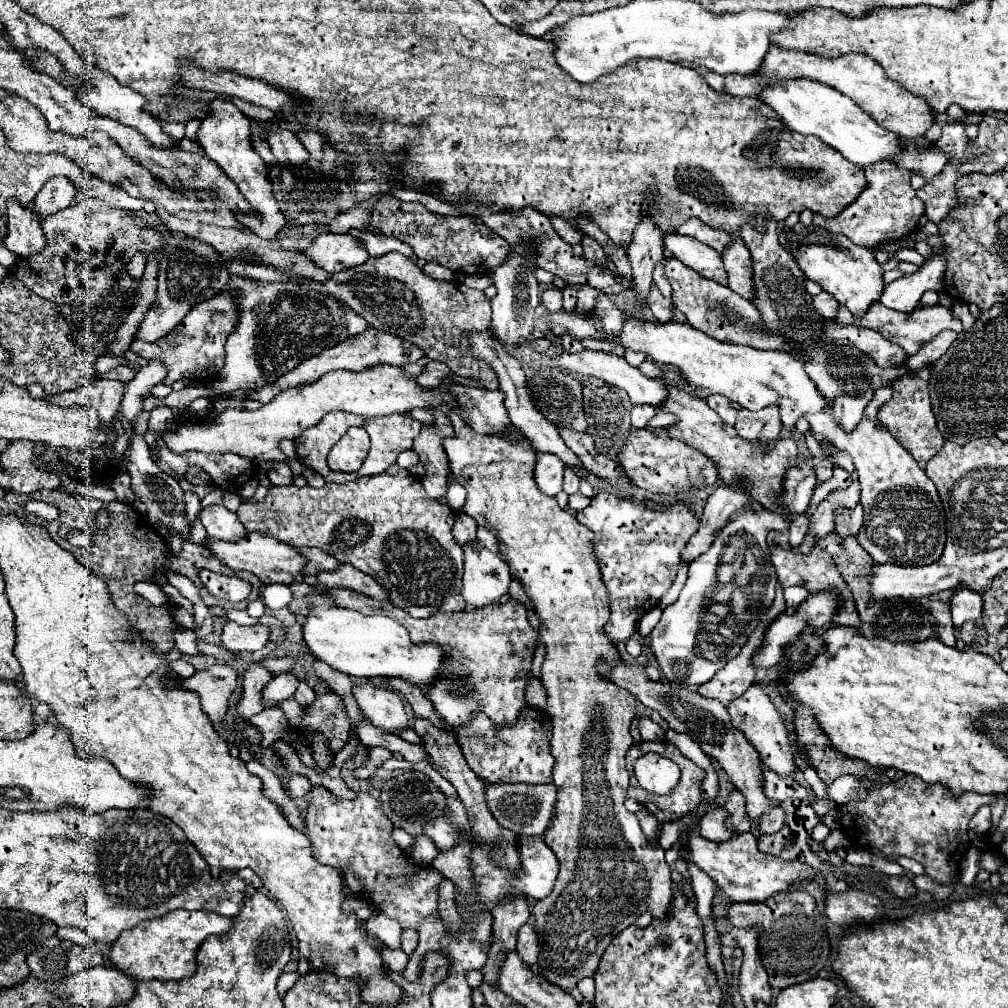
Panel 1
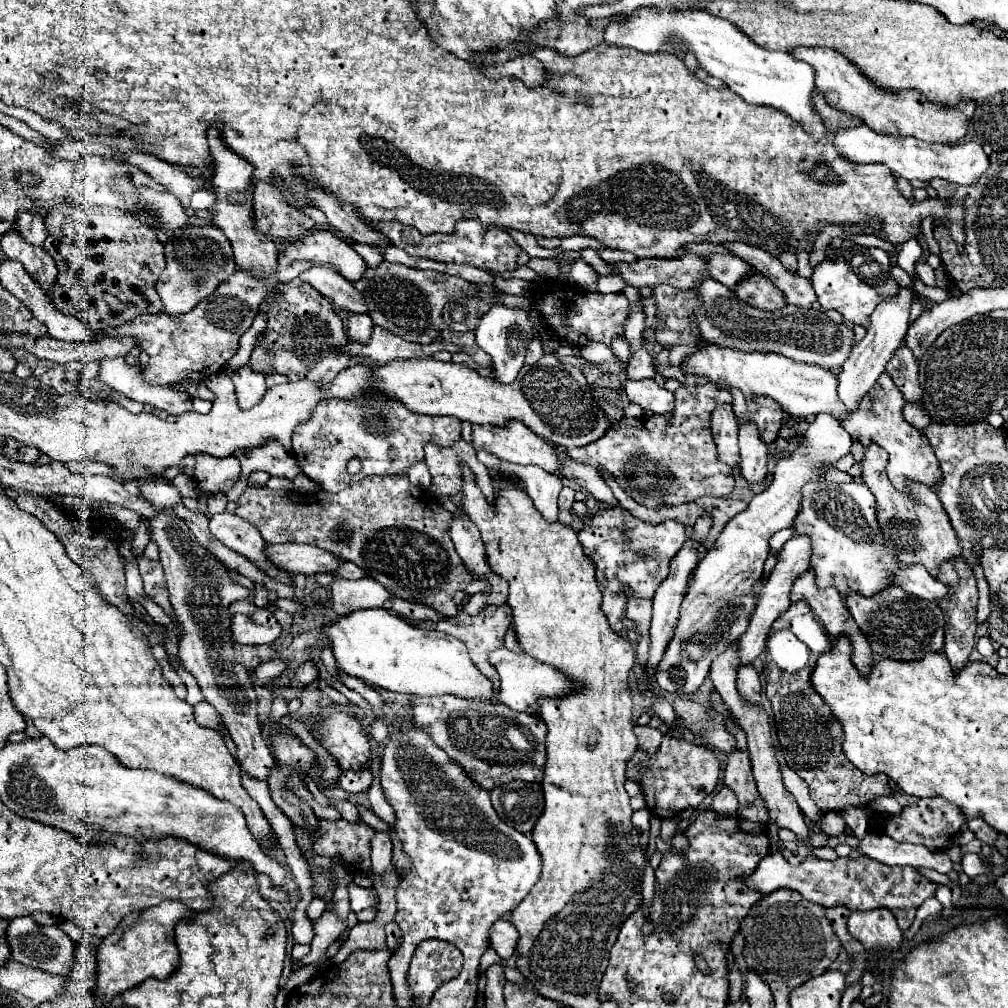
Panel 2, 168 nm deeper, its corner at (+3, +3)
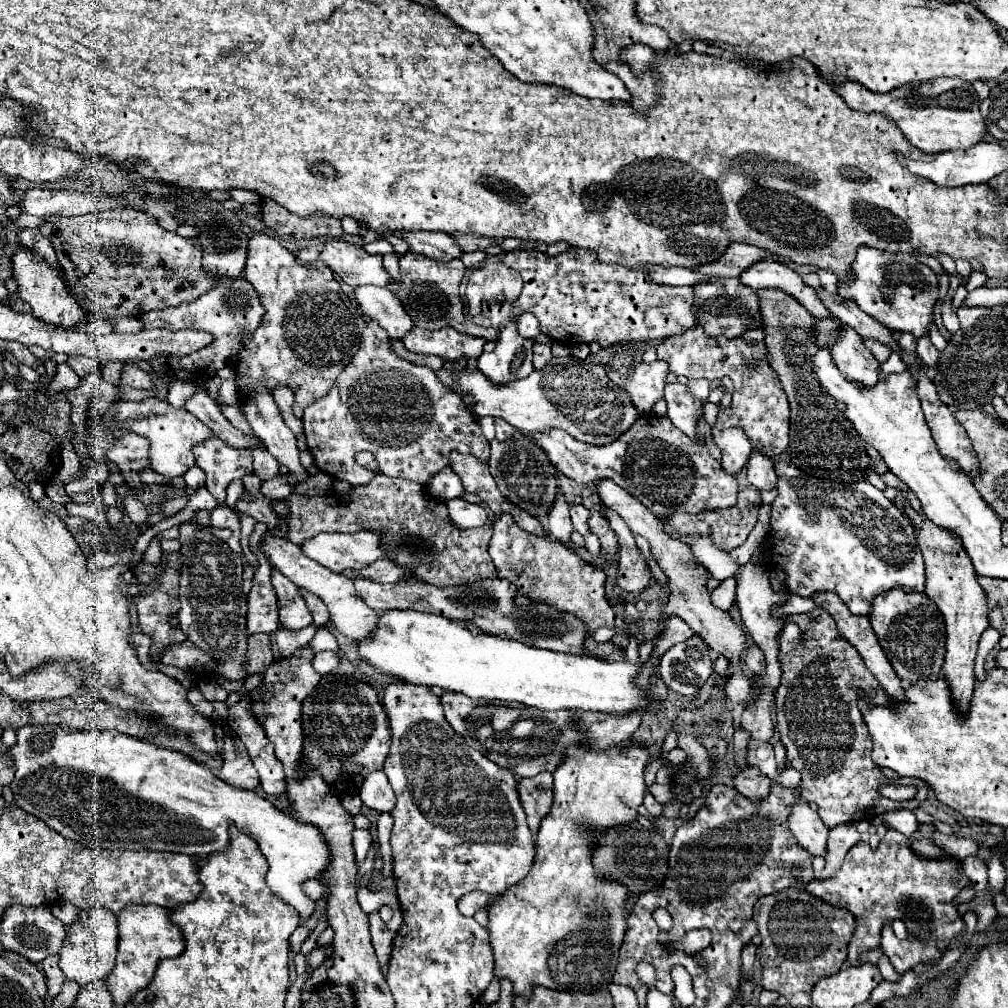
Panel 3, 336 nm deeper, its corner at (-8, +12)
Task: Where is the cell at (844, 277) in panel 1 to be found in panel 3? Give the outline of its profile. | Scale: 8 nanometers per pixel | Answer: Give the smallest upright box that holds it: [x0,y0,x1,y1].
[837,247,937,337]

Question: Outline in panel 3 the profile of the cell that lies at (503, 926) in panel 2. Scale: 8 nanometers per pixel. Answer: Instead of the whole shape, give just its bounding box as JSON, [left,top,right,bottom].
[459,891,489,917]

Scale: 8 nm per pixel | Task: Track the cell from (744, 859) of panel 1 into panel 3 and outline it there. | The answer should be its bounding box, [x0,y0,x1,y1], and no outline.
[805,829,969,965]

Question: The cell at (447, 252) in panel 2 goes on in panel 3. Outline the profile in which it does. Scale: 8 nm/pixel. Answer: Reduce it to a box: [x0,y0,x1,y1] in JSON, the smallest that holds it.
[455,235,501,253]

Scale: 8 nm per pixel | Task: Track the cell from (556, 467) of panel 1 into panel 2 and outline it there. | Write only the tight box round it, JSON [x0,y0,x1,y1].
[477,451,562,522]

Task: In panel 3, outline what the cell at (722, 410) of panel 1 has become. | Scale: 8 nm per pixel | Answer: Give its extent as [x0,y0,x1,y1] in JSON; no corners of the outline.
[713,427,753,475]

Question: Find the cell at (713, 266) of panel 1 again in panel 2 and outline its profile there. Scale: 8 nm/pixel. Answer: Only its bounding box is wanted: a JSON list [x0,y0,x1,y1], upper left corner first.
[708,254,754,288]

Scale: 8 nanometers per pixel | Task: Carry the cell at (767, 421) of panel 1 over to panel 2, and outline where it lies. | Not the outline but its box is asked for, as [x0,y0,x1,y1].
[738,424,768,484]

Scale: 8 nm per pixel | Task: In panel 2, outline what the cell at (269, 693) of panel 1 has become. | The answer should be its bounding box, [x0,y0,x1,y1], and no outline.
[294,660,318,686]

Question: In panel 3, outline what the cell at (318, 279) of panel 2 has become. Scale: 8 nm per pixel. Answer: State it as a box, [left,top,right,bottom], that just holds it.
[353,285,413,339]

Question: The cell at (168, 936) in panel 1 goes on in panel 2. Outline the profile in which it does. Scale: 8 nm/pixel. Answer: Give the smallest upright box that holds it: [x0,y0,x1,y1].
[96,900,194,1004]

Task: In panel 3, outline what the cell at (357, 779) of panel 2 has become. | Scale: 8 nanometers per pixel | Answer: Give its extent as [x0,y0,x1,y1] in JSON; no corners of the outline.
[359,771,395,813]

